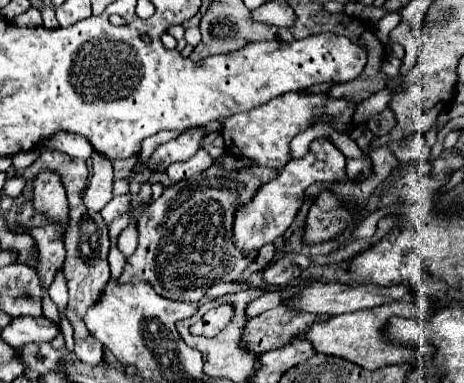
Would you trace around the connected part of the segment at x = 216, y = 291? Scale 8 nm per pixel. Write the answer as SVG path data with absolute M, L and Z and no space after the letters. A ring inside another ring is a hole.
M222 282L220 284L214 284L214 286L210 286L210 288L206 290L205 297L208 299L215 299L225 294L236 293L232 292L232 288L230 288L228 284L230 284L230 282Z

